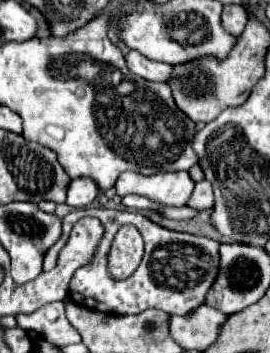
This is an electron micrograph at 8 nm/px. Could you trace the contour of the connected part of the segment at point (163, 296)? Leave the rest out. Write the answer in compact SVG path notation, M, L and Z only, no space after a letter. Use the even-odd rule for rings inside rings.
M86 207L86 209L76 209L72 213L68 213L64 217L64 235L44 257L44 269L48 269L48 265L56 265L58 253L66 245L74 223L82 217L98 217L104 227L104 235L94 257L84 267L76 269L70 279L70 299L76 305L88 307L94 311L102 311L102 313L116 313L116 315L134 315L134 313L142 313L146 309L162 309L162 311L168 311L170 315L188 315L204 303L206 293L210 291L212 283L216 281L216 275L220 269L220 251L218 251L220 243L214 239L208 239L208 237L168 231L168 229L152 223L138 211ZM124 223L136 225L138 231L142 233L144 257L132 277L128 277L126 281L112 281L112 277L108 275L107 271L107 255L114 239L114 233Z

